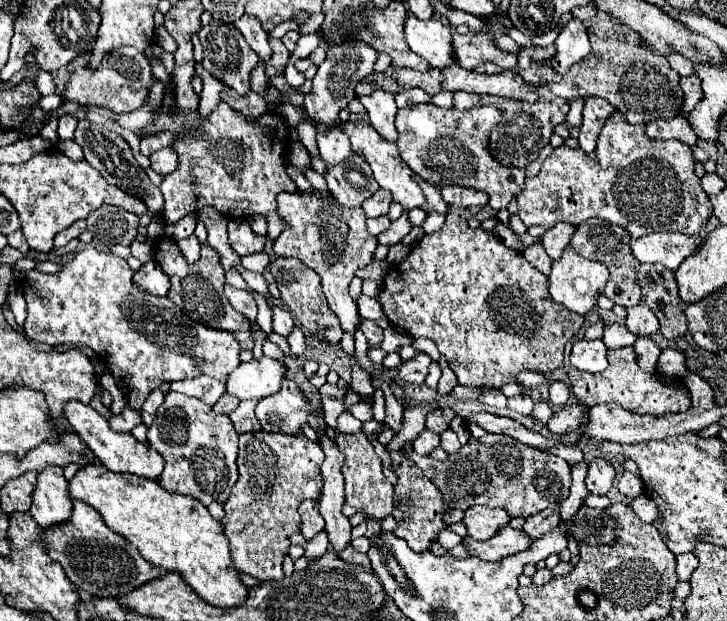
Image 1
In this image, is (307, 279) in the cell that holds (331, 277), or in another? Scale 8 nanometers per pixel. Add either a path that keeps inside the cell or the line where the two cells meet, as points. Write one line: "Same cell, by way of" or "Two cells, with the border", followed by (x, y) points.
Two cells, with the border (278, 257), (297, 258), (318, 274), (321, 278), (321, 285), (323, 286), (328, 306), (336, 314), (343, 333)

